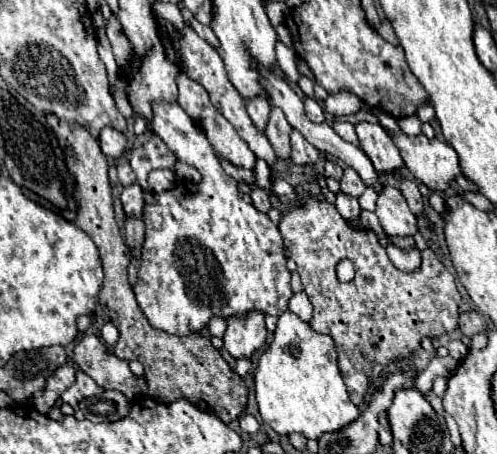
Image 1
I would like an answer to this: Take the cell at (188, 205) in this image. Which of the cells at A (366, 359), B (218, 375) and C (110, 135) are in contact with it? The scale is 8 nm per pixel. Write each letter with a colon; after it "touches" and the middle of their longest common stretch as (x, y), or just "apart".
A: touches (282, 240)
B: touches (152, 325)
C: apart

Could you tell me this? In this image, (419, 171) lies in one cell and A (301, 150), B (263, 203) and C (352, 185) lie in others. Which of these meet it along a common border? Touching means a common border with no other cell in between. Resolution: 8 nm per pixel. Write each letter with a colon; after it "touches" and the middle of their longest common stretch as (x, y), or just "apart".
A: apart
B: apart
C: apart

